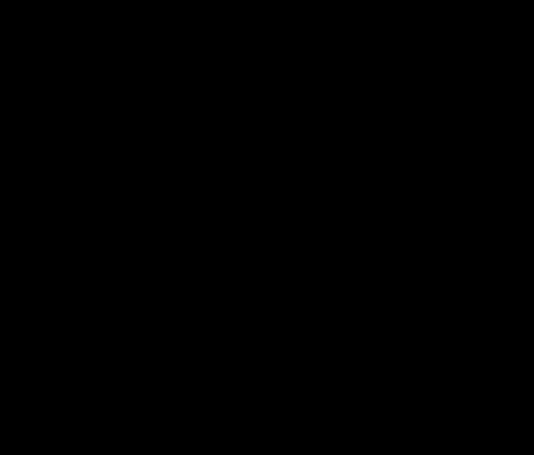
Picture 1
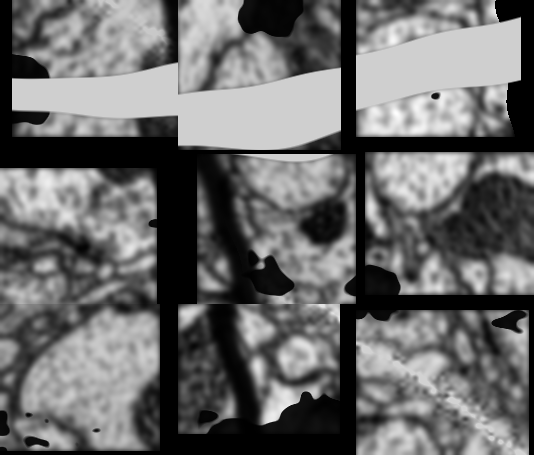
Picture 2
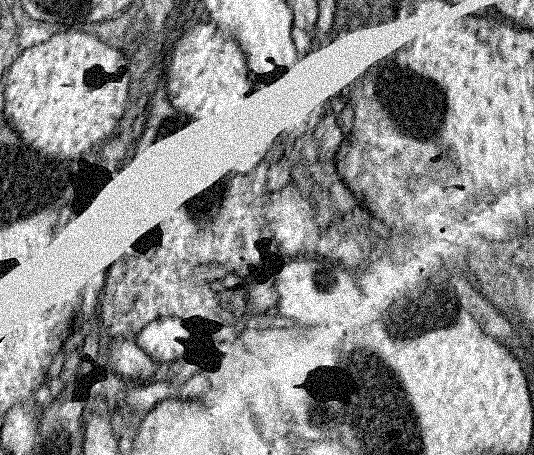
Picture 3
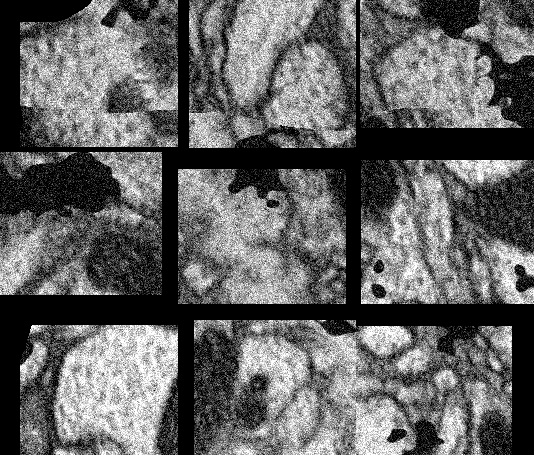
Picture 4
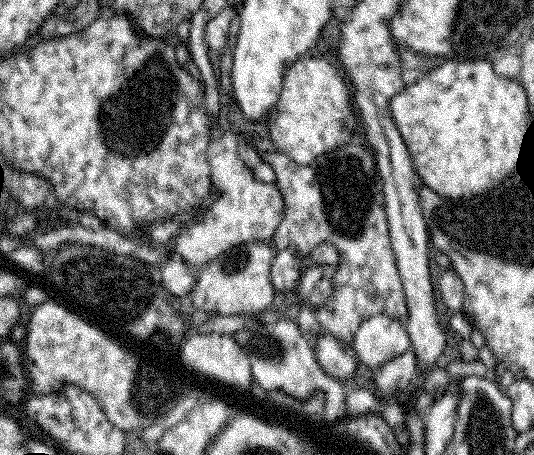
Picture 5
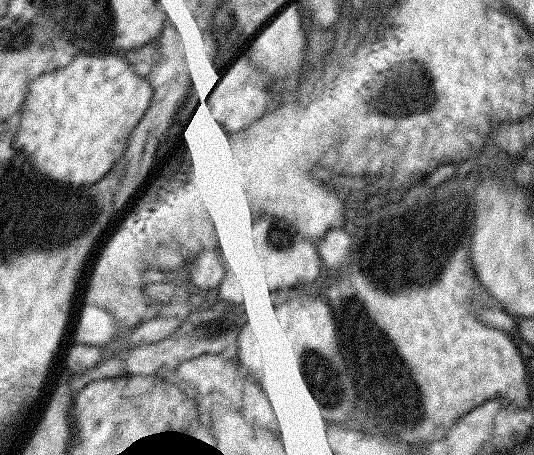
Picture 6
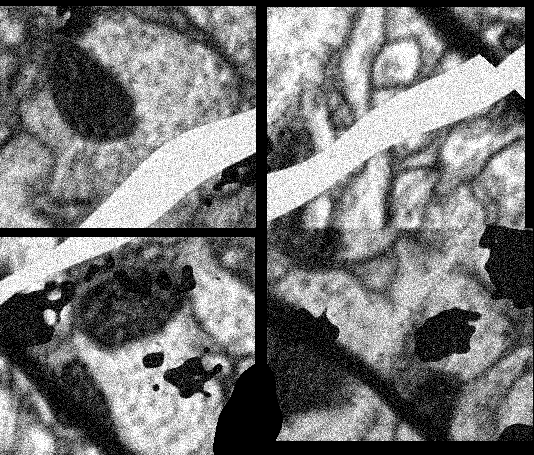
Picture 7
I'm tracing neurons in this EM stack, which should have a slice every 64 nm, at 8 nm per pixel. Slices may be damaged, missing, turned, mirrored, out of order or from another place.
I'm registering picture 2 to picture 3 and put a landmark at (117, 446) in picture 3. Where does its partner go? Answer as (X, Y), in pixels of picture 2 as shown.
(456, 453)

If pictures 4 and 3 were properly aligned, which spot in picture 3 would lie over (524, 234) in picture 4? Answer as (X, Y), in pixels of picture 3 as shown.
(22, 202)

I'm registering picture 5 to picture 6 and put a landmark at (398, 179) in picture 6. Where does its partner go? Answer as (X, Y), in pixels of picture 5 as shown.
(126, 220)

